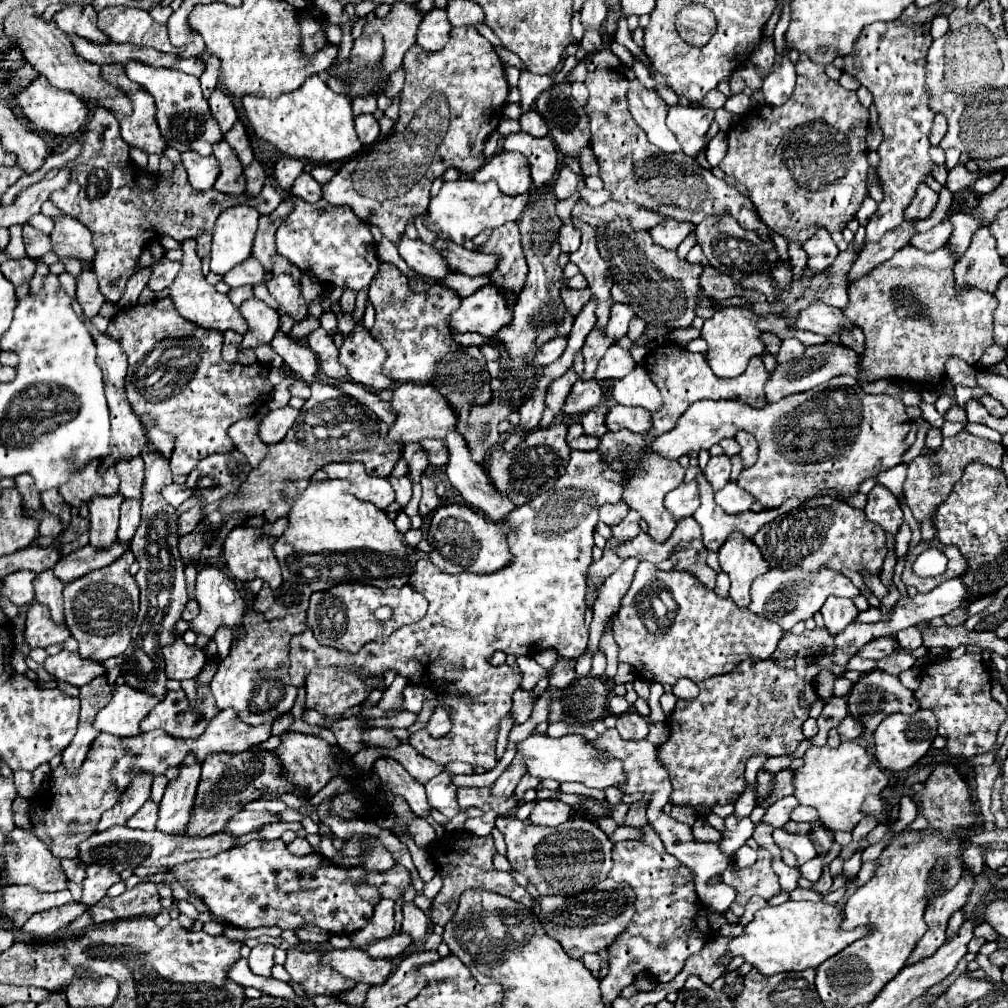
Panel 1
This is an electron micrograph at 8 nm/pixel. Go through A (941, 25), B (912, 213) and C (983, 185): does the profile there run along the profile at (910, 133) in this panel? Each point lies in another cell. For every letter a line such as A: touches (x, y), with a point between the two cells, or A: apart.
A: touches (931, 23)
B: touches (911, 201)
C: apart

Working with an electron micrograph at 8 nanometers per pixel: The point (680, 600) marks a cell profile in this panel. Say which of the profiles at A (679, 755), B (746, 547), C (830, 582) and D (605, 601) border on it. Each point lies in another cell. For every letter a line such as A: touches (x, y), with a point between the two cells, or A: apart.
A: touches (743, 660)
B: touches (735, 603)
C: touches (767, 618)
D: touches (627, 589)

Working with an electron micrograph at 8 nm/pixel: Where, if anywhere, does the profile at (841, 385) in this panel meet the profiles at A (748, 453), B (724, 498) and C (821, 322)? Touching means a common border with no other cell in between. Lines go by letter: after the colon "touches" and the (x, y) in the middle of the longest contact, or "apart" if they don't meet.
A: touches (756, 443)
B: touches (746, 490)
C: apart

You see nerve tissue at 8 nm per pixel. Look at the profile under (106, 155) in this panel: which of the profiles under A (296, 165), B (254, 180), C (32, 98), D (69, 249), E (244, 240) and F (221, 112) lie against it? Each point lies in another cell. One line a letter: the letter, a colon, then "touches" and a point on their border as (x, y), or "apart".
A: touches (280, 188)
B: touches (256, 194)
C: touches (86, 122)
D: touches (88, 229)
E: touches (222, 212)
F: apart

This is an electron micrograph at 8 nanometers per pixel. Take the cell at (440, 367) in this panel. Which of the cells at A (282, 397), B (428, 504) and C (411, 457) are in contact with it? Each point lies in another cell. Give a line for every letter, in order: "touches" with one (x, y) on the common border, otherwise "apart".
A: apart
B: apart
C: apart

